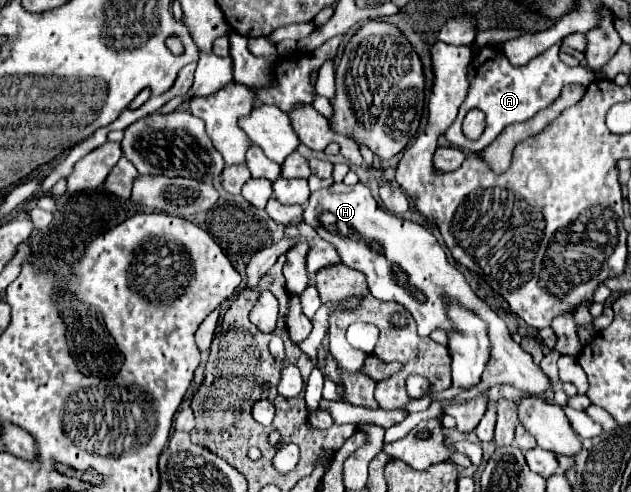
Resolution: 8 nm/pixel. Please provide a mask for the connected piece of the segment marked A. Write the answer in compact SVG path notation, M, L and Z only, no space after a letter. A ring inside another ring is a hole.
M559 44L550 47L540 56L533 58L530 64L526 64L524 68L516 68L508 62L508 58L502 54L500 48L480 48L476 52L476 56L472 58L468 72L470 72L470 88L466 100L459 108L456 122L452 124L452 128L446 132L446 140L456 146L456 148L464 148L468 152L482 152L508 124L514 122L526 122L530 120L538 110L546 108L548 104L552 104L552 100L556 100L562 92L562 88L566 84L582 84L588 86L594 80L594 72L586 70L582 66L566 66L562 64L559 58ZM478 108L486 114L486 128L484 134L478 140L468 140L462 134L462 123L464 116L472 110Z

